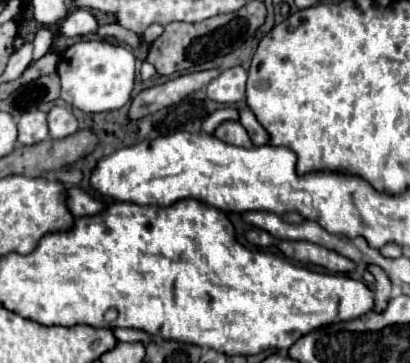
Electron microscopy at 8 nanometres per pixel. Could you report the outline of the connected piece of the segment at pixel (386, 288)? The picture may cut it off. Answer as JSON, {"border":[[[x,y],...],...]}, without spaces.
{"border":[[[368,266],[368,270],[374,274],[374,278],[378,280],[378,296],[376,296],[376,312],[384,312],[390,300],[390,280],[384,274],[382,268],[378,266]]]}

